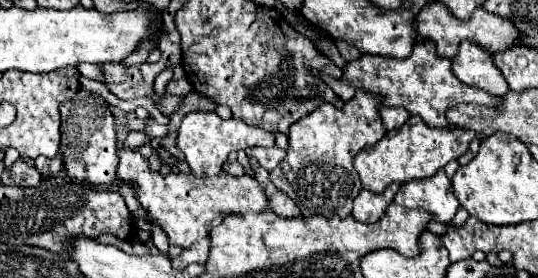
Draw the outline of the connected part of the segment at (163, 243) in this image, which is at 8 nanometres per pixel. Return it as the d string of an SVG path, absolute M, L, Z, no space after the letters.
M153 226L152 227L152 242L153 244L164 253L168 253L169 250L169 242L166 234L160 228L160 226Z

